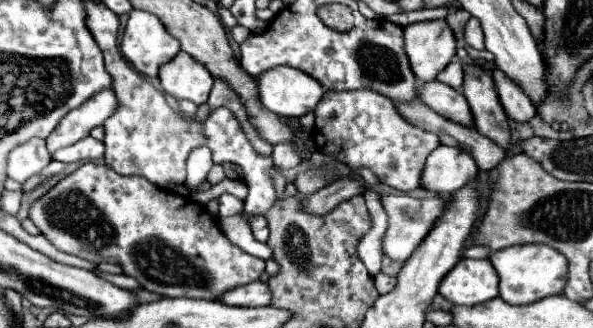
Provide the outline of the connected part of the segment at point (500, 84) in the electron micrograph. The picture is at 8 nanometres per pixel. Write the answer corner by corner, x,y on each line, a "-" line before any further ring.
494,70
494,82
508,118
514,122
528,122
536,114
536,108
528,96
502,70

